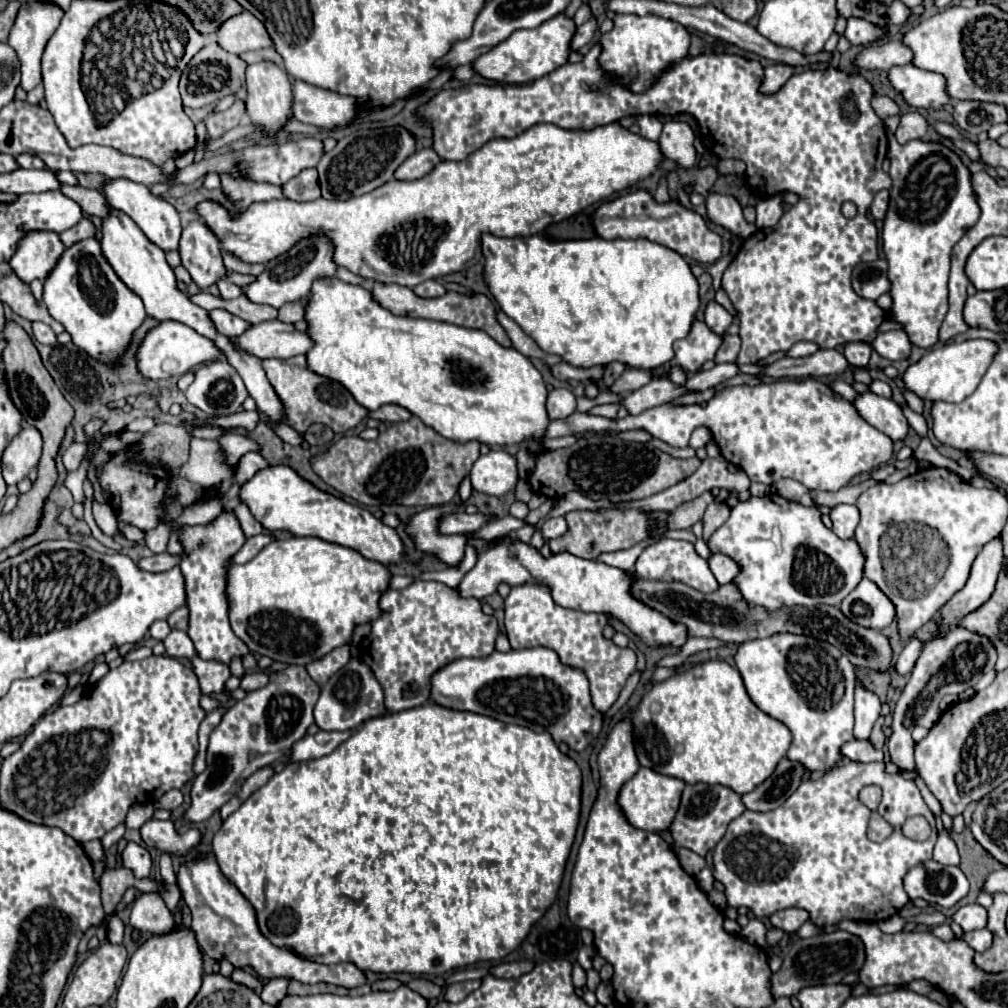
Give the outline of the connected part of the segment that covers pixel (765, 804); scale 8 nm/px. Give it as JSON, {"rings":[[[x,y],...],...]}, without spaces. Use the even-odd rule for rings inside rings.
{"rings":[[[783,758],[775,772],[755,790],[743,794],[743,804],[755,812],[769,812],[779,808],[801,784],[805,776],[805,768],[799,762],[791,762]]]}

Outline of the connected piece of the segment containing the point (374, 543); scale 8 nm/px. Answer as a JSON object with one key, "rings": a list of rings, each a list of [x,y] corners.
{"rings":[[[287,464],[267,466],[255,472],[255,476],[239,488],[239,500],[269,532],[285,530],[293,536],[317,536],[321,540],[353,548],[365,558],[381,564],[395,564],[403,556],[403,542],[393,528],[385,526],[361,506],[347,504],[345,500],[319,490]]]}

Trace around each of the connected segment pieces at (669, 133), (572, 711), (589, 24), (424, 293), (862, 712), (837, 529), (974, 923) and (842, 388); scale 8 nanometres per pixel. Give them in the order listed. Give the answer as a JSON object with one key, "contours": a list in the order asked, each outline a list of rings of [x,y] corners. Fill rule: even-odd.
{"contours":[[[[669,120],[663,124],[659,146],[665,158],[675,160],[683,168],[691,168],[695,164],[693,140],[695,140],[695,134],[687,122]]],[[[529,648],[529,650],[511,650],[511,652],[493,652],[487,658],[459,658],[445,668],[437,670],[433,676],[431,700],[453,708],[467,710],[475,714],[485,714],[501,722],[511,722],[519,726],[527,726],[535,732],[551,732],[553,740],[567,742],[571,750],[585,750],[603,728],[603,714],[595,710],[589,694],[589,680],[583,670],[573,666],[563,666],[555,650],[551,648]]],[[[589,18],[585,24],[581,24],[571,40],[571,50],[579,50],[581,46],[585,46],[587,42],[593,40],[595,36],[595,30],[597,30],[597,20],[595,18]]],[[[425,280],[425,282],[421,282],[419,286],[415,286],[413,292],[415,292],[417,296],[421,296],[421,298],[437,298],[437,296],[443,296],[447,290],[445,290],[443,284],[439,284],[439,282],[435,282],[435,280]]],[[[863,684],[855,688],[855,738],[869,740],[871,728],[881,714],[881,700],[875,692],[867,690]]],[[[837,504],[835,508],[831,508],[831,522],[833,522],[833,532],[847,540],[853,538],[855,528],[859,524],[859,510],[855,504]]],[[[967,904],[963,908],[959,908],[953,916],[953,920],[965,930],[965,932],[971,932],[971,930],[979,930],[979,928],[985,928],[987,926],[987,910],[979,904]]],[[[842,380],[834,381],[831,384],[831,388],[841,397],[845,398],[846,400],[849,400],[850,402],[853,402],[855,398],[859,395],[859,393],[857,393],[850,384]]]]}

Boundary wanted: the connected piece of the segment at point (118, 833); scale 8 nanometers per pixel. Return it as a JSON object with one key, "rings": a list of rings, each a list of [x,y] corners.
{"rings":[[[125,822],[119,824],[113,830],[107,832],[105,836],[101,839],[101,844],[104,850],[109,849],[112,845],[118,842],[124,837],[126,831]]]}

